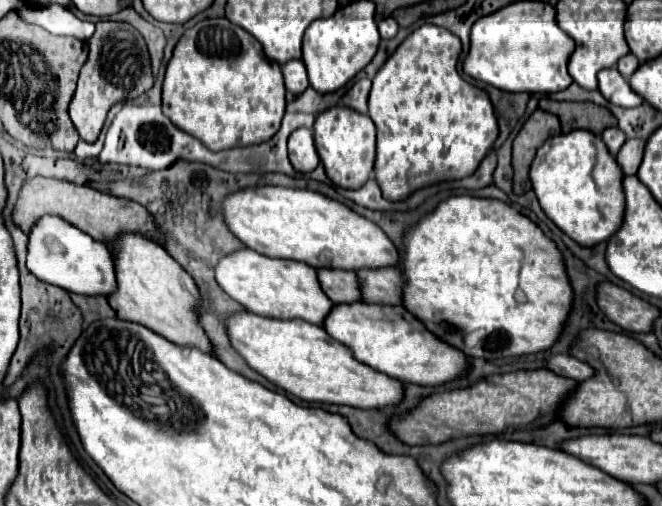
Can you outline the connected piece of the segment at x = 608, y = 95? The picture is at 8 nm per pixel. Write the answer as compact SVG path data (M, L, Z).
M616 68L598 72L598 88L602 96L622 108L636 108L642 104L642 98L630 88L630 84L620 76Z

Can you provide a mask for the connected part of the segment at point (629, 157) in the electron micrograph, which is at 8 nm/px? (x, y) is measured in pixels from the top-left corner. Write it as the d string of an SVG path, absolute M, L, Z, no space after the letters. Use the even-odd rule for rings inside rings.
M626 140L624 146L620 148L620 152L616 154L616 162L620 164L624 176L630 176L630 174L636 174L638 166L640 166L640 160L642 160L642 154L644 154L644 140Z

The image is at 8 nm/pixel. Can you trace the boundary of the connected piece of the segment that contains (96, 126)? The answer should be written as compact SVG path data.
M98 22L94 36L88 40L88 60L80 72L76 94L70 102L70 118L86 142L96 142L108 110L128 98L136 98L148 88L152 88L154 78L150 72L150 58L144 38L130 26L122 22Z

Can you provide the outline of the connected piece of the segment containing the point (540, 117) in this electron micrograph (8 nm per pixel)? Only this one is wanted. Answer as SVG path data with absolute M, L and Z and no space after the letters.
M540 108L524 122L522 130L518 132L512 144L512 170L514 170L512 190L514 194L524 194L530 190L530 180L528 180L530 162L536 150L544 144L544 140L556 134L560 134L558 118Z

